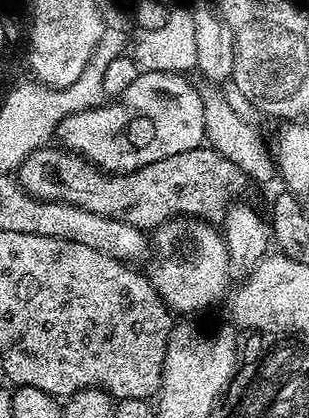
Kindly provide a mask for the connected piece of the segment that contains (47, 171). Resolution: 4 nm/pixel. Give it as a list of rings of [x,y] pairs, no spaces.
[[[47,144],[32,151],[24,159],[16,171],[16,181],[34,198],[43,198],[45,202],[67,202],[73,206],[83,206],[88,212],[96,212],[100,216],[108,216],[112,220],[120,220],[124,224],[148,232],[161,226],[163,222],[179,216],[203,220],[221,219],[227,207],[239,197],[237,194],[242,190],[244,175],[232,160],[226,159],[224,155],[218,154],[211,148],[180,152],[176,156],[156,160],[156,164],[148,164],[127,174],[111,174],[95,166],[81,154],[74,153],[73,150],[67,150],[58,144]]]

